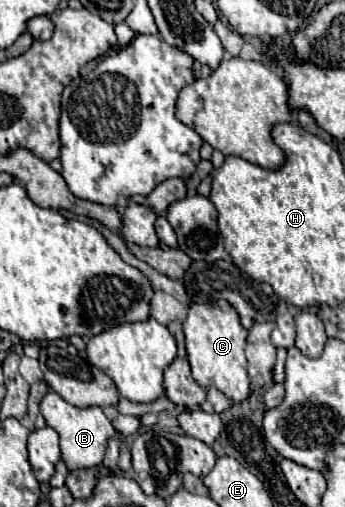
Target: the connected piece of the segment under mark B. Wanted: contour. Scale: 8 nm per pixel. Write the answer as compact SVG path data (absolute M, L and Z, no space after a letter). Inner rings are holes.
M49 390L49 394L41 402L41 414L43 414L47 426L51 426L61 438L61 456L63 456L63 462L69 468L69 472L83 470L83 468L95 468L101 464L105 450L107 450L107 442L115 436L115 428L109 422L109 418L103 414L101 408L97 408L97 406L77 408L77 406L65 402L57 392Z

